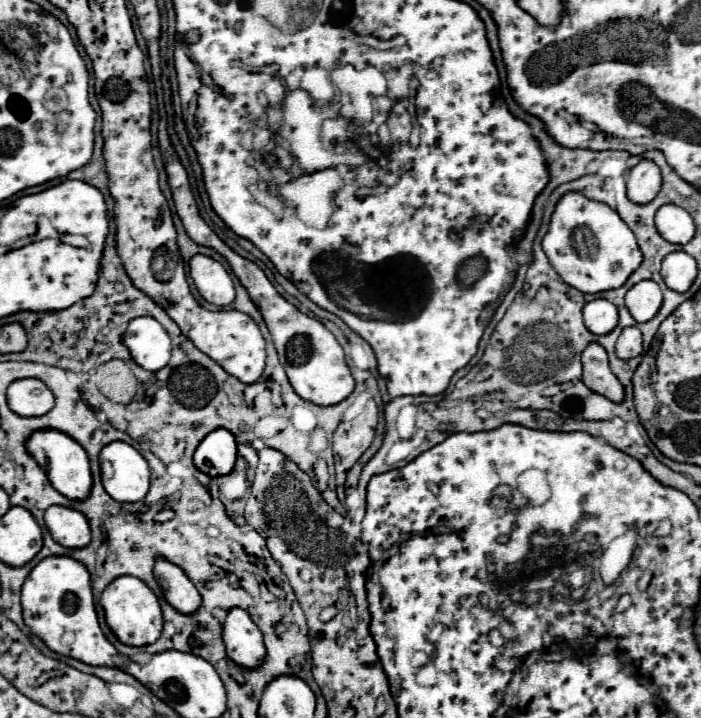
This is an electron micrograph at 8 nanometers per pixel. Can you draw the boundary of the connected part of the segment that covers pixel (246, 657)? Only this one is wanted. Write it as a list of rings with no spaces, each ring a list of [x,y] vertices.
[[[229,610],[223,622],[223,642],[227,646],[227,656],[237,666],[245,666],[247,670],[261,666],[261,658],[265,658],[263,634],[245,610]]]

